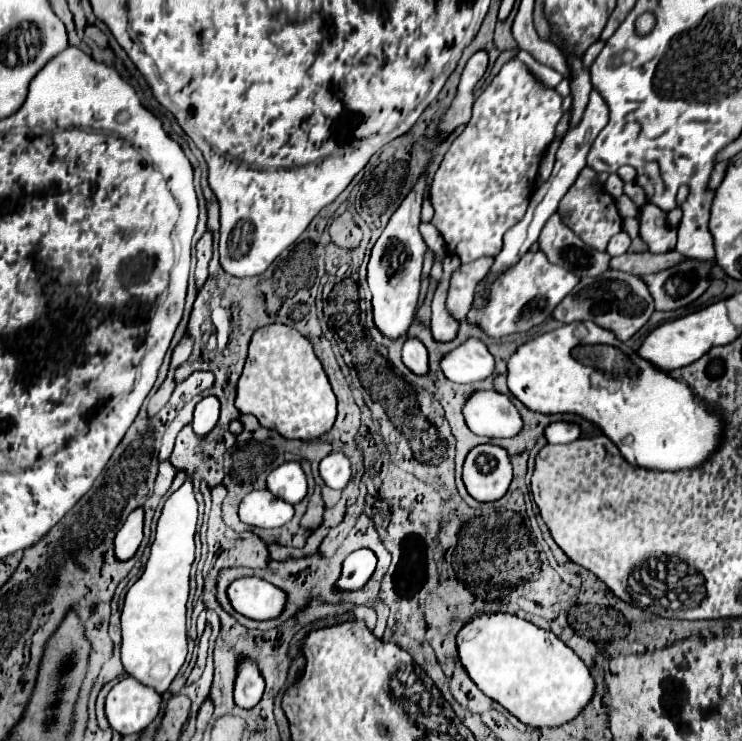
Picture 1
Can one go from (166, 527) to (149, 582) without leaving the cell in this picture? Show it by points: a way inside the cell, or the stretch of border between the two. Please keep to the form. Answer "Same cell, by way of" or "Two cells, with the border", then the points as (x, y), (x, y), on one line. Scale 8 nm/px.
Same cell, by way of (162, 555)

